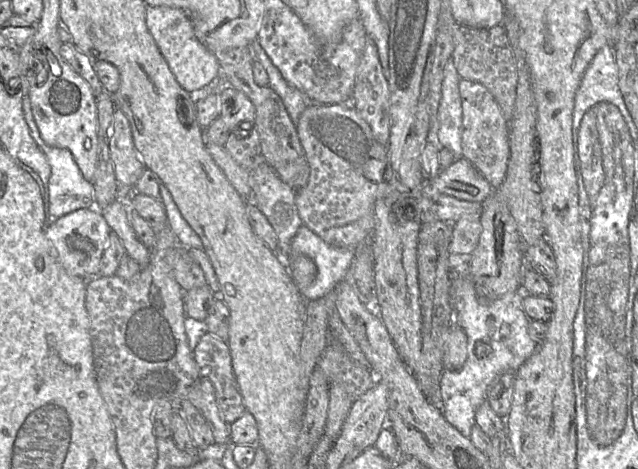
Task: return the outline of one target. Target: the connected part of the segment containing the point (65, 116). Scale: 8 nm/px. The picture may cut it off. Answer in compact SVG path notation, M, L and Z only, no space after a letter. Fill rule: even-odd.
M32 37L17 51L21 61L21 73L27 76L29 81L28 97L36 126L43 141L54 147L67 149L71 152L83 177L93 183L94 174L98 160L98 117L96 97L87 81L78 74L63 58L56 53L52 53L57 58L57 64L61 68L61 74L55 76L51 67L46 61L46 57L37 53L36 45ZM29 60L32 68L36 63L42 63L47 72L46 80L37 83L33 71L25 70L25 61Z

